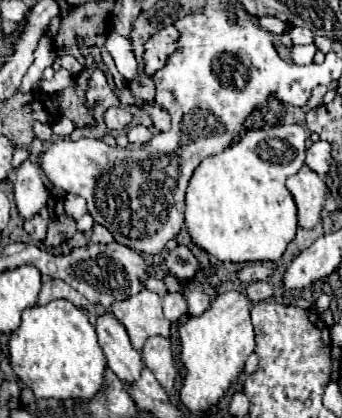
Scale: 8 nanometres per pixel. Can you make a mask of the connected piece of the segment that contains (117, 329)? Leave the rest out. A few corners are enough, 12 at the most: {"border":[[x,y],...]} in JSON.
{"border":[[100,316],[96,332],[110,370],[126,386],[144,364],[114,316]]}

